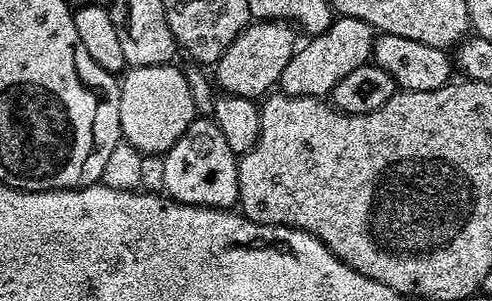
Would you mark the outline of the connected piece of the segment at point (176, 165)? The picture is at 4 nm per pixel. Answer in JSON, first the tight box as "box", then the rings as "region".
{"box":[162,116,239,210],"region":[[[197,116],[173,148],[162,155],[165,166],[164,191],[174,202],[209,206],[213,210],[232,209],[239,201],[239,164],[214,117]]]}

